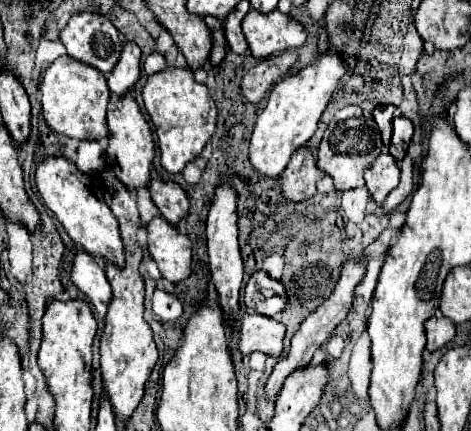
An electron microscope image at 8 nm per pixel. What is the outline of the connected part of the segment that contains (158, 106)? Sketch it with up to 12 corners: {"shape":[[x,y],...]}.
{"shape":[[190,67],[148,77],[142,99],[162,167],[202,153],[218,109]]}

